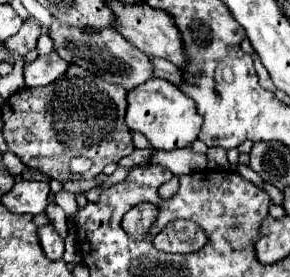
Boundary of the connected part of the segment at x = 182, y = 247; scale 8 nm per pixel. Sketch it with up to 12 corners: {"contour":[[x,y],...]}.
{"contour":[[173,220],[153,238],[163,252],[197,252],[207,242],[191,220]]}

